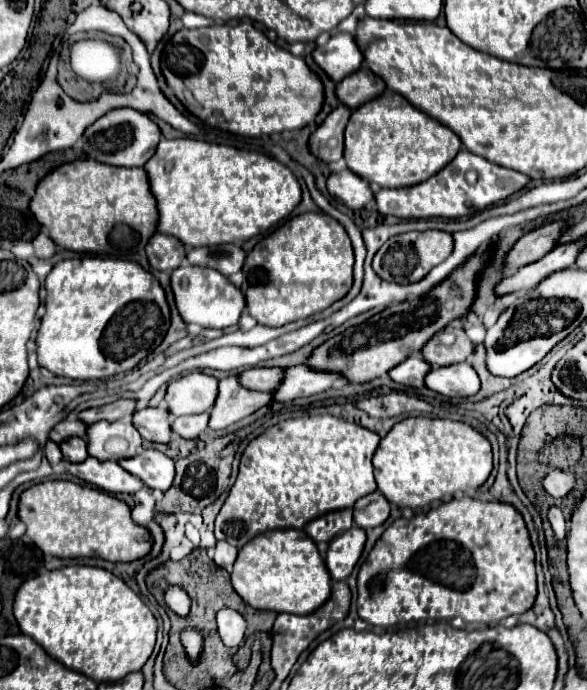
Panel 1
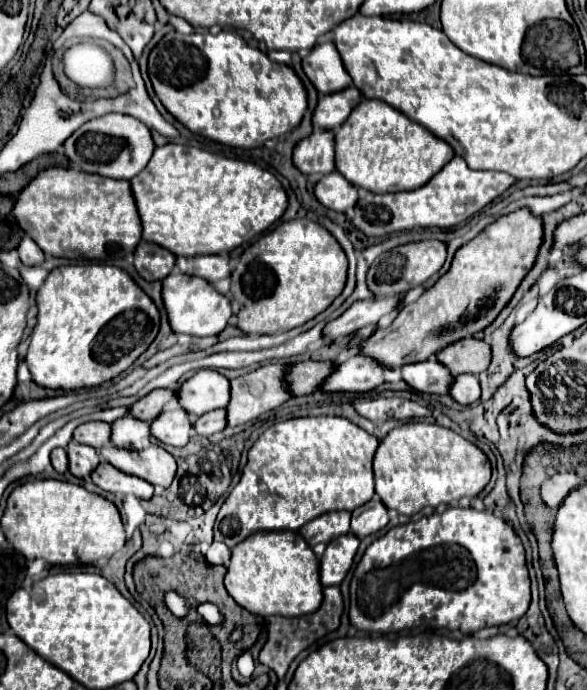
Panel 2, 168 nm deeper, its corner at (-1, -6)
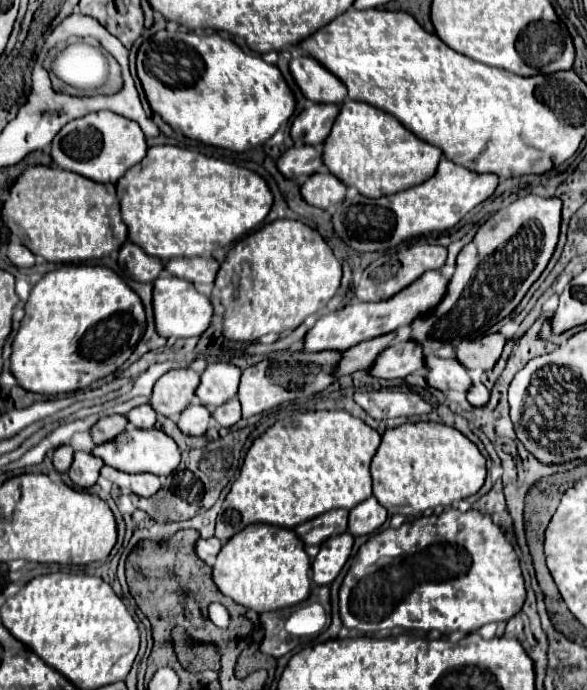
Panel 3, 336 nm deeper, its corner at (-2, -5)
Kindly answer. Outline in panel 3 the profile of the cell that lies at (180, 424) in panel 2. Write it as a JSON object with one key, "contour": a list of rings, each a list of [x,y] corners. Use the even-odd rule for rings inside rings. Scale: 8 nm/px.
{"contour":[[[190,403],[176,419],[176,425],[178,429],[184,433],[184,435],[204,435],[206,429],[208,429],[208,423],[210,423],[210,409],[200,405],[200,403]]]}

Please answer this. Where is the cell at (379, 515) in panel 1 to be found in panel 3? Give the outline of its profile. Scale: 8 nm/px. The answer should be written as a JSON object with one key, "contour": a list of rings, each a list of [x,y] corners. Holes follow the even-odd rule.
{"contour":[[[370,497],[370,499],[358,503],[350,511],[348,531],[352,535],[368,535],[368,533],[374,533],[376,529],[380,529],[386,519],[388,519],[388,511],[374,497]]]}

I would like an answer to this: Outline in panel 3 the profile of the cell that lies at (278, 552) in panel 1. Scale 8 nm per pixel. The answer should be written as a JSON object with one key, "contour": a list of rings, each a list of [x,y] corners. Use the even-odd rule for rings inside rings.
{"contour":[[[254,523],[222,545],[214,563],[214,583],[226,597],[258,615],[294,607],[310,597],[310,557],[292,529]]]}

